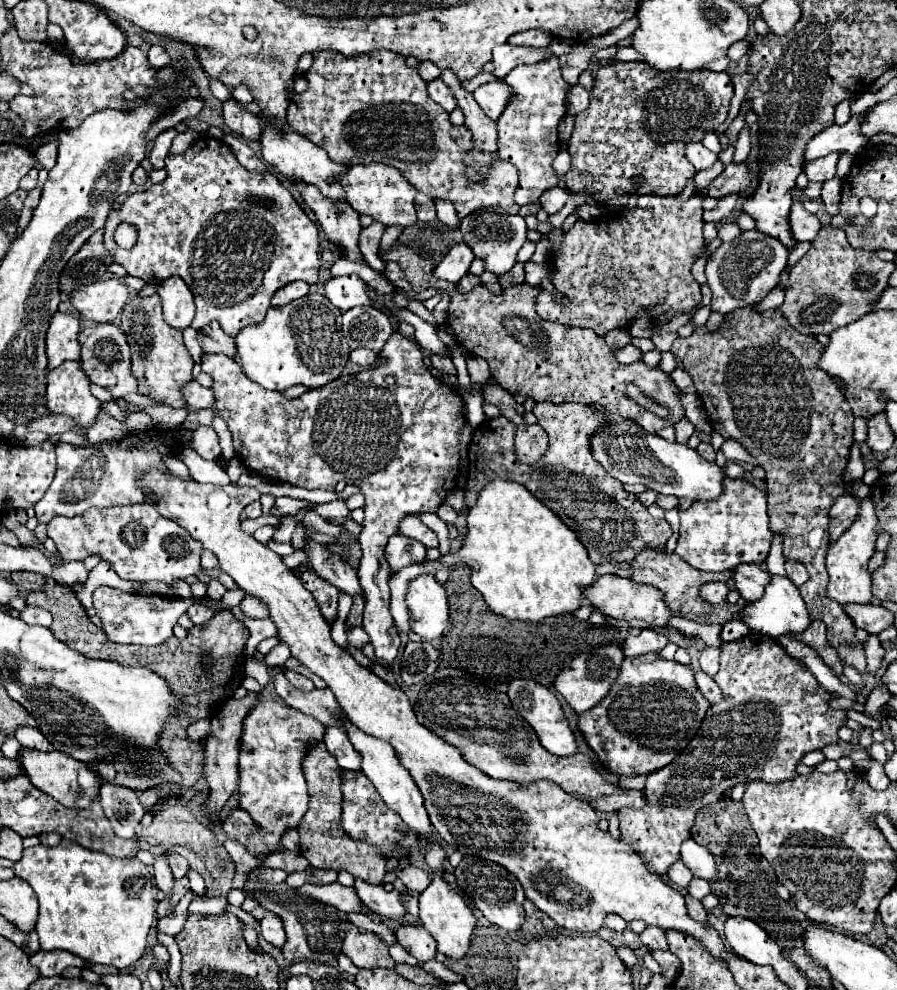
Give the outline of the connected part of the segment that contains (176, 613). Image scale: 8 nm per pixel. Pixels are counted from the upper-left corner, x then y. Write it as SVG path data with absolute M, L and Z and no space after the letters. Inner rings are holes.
M98 587L94 591L94 607L102 619L102 629L114 643L136 643L136 645L158 645L172 637L172 629L178 617L194 603L190 599L166 599L160 595L138 595L122 593L112 587Z

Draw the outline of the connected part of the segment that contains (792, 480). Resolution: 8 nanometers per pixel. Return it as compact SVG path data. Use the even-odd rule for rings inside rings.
M744 307L728 313L722 327L714 333L710 333L706 327L700 327L688 339L678 337L672 343L670 351L682 361L682 367L694 379L714 431L718 431L726 439L736 439L738 443L742 443L742 447L752 453L758 465L766 471L770 529L784 535L784 557L804 563L810 573L810 579L800 587L800 595L808 605L808 613L812 619L822 619L826 623L828 643L838 651L840 661L854 667L858 673L866 673L866 655L862 653L862 643L854 635L854 621L850 621L840 603L826 597L828 571L824 565L824 557L830 547L828 511L834 499L840 495L854 495L860 499L870 497L872 487L862 481L852 481L850 485L844 481L844 471L850 461L850 445L854 443L854 415L846 401L846 395L834 385L826 371L818 369L822 349L824 347L816 337L808 337L792 329L782 317L780 309L756 313L754 307Z

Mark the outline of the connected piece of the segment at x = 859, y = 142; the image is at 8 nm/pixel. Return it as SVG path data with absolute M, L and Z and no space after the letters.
M860 113L860 115L854 115L848 123L844 123L844 125L830 125L830 129L824 129L822 133L818 133L818 137L812 137L810 141L808 141L808 145L806 145L806 151L804 151L804 167L810 163L810 161L814 161L814 159L818 159L818 157L822 157L822 155L828 155L828 153L832 153L832 151L846 151L846 153L850 153L850 155L858 155L858 151L868 143L866 139L862 139L862 135L860 135L860 117L862 117L864 113Z

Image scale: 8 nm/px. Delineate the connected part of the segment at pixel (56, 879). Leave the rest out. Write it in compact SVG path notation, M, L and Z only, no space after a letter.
M66 839L62 841L64 843L56 847L36 845L24 849L22 859L12 865L14 873L26 883L30 883L38 897L40 913L36 921L36 931L40 937L40 949L42 951L64 949L82 957L88 963L104 963L116 969L134 965L146 949L146 937L148 931L152 929L158 905L152 895L152 869L140 863L136 857L130 859L110 857L106 853L88 851L76 843L68 843Z

